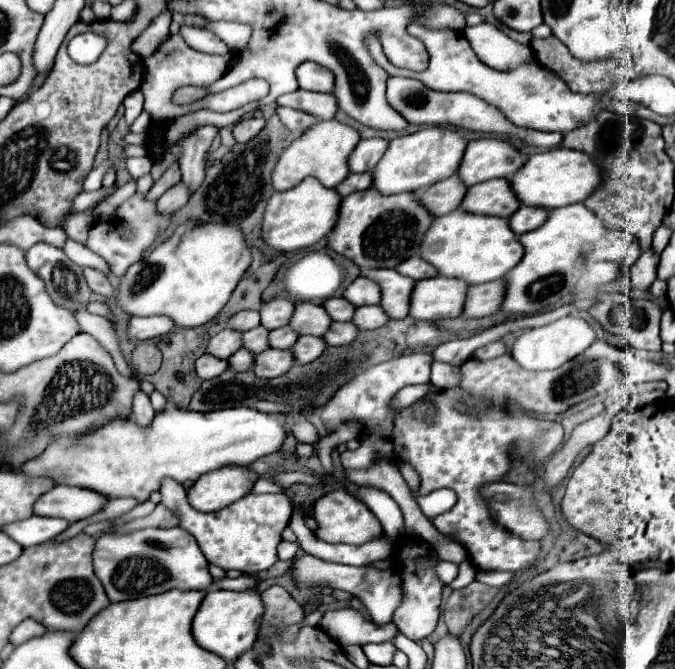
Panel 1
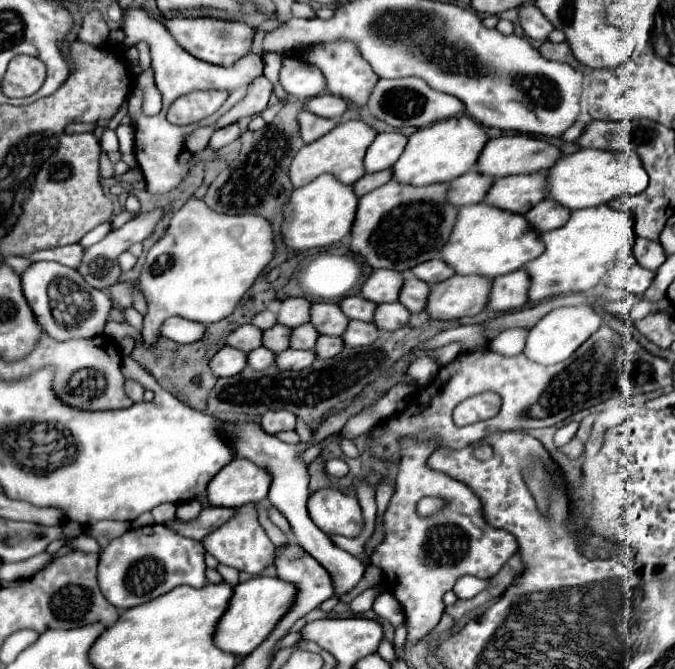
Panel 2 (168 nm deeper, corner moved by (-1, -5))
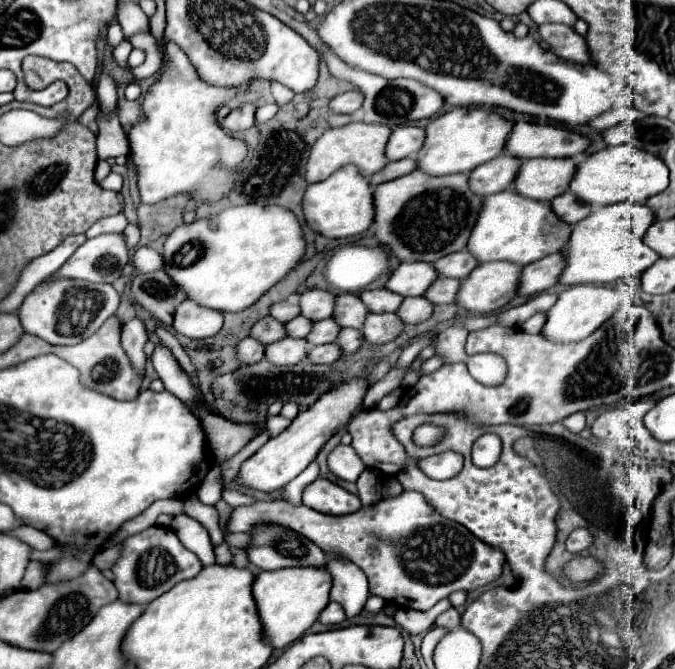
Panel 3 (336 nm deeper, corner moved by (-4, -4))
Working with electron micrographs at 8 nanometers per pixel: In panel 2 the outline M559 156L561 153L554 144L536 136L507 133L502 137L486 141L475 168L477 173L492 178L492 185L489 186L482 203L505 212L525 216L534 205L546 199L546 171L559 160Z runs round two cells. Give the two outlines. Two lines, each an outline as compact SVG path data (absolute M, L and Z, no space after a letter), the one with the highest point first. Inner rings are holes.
M507 133L502 137L486 141L476 164L477 173L488 175L492 180L510 175L527 175L546 172L561 156L554 144L542 140L540 137L526 134Z
M546 172L500 177L492 180L482 203L525 216L534 205L546 199L546 188Z

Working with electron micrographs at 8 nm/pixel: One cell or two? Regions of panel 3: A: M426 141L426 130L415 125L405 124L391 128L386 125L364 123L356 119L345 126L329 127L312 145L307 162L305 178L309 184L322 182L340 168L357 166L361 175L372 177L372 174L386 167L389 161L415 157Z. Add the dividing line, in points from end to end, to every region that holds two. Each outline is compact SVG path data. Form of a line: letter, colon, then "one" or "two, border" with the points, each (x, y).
A: two, border (393, 128), (384, 148), (384, 153), (389, 160)

